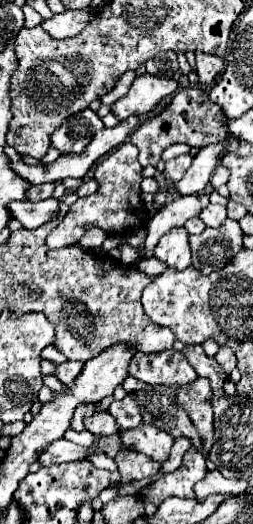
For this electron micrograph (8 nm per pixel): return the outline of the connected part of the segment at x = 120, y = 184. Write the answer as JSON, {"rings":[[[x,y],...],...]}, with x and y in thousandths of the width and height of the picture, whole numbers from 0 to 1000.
{"rings":[[[494,271],[383,309],[375,321],[375,344],[391,351],[383,366],[312,378],[296,389],[281,389],[249,424],[225,435],[209,435],[202,447],[186,450],[186,469],[202,477],[312,466],[312,458],[344,443],[344,427],[383,431],[423,447],[494,447],[510,435],[542,435],[542,427],[573,427],[581,401],[557,385],[557,359],[549,359],[565,344],[565,317],[542,309],[542,294],[549,294],[542,279]]]}

